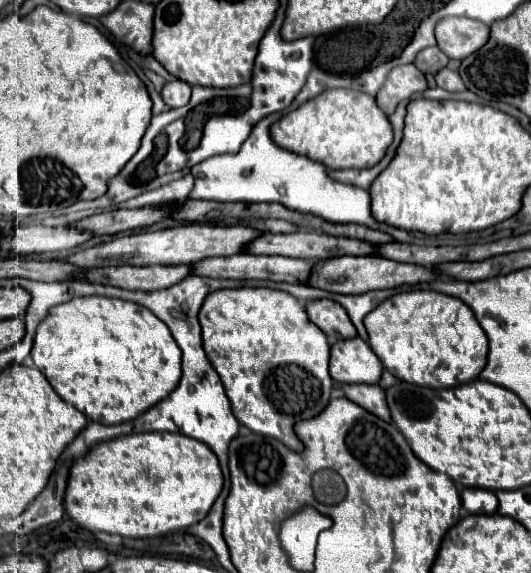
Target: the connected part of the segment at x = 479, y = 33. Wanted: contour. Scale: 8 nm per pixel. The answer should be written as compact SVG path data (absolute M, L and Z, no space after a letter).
M443 18L435 26L435 38L449 58L463 60L485 46L489 40L489 26L471 18Z

